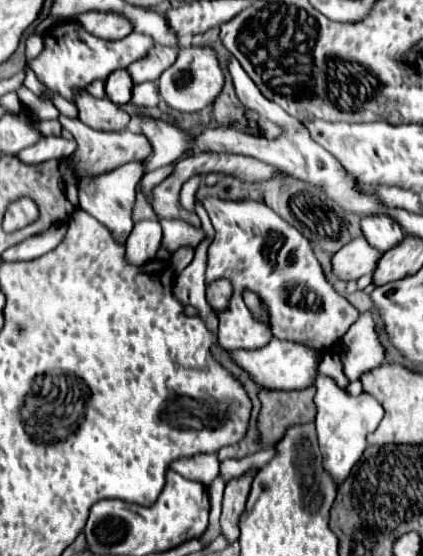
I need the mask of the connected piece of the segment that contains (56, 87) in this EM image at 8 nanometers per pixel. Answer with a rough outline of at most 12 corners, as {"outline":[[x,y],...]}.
{"outline":[[80,22],[56,24],[28,64],[74,102],[94,80],[144,58],[154,40],[112,42]]}

